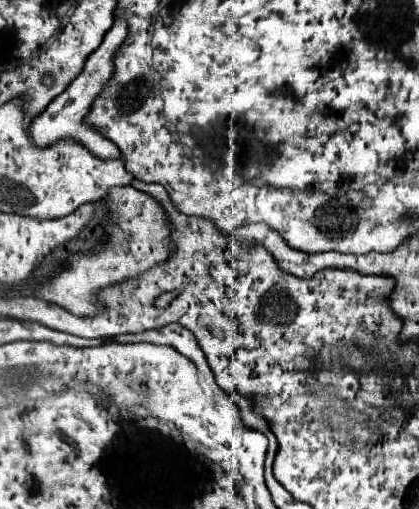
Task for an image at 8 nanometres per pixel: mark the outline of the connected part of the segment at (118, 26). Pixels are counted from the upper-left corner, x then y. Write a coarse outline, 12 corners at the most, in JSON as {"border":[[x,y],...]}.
{"border":[[116,21],[80,75],[30,123],[42,149],[74,139],[102,159],[120,149],[84,123],[128,25]]}

